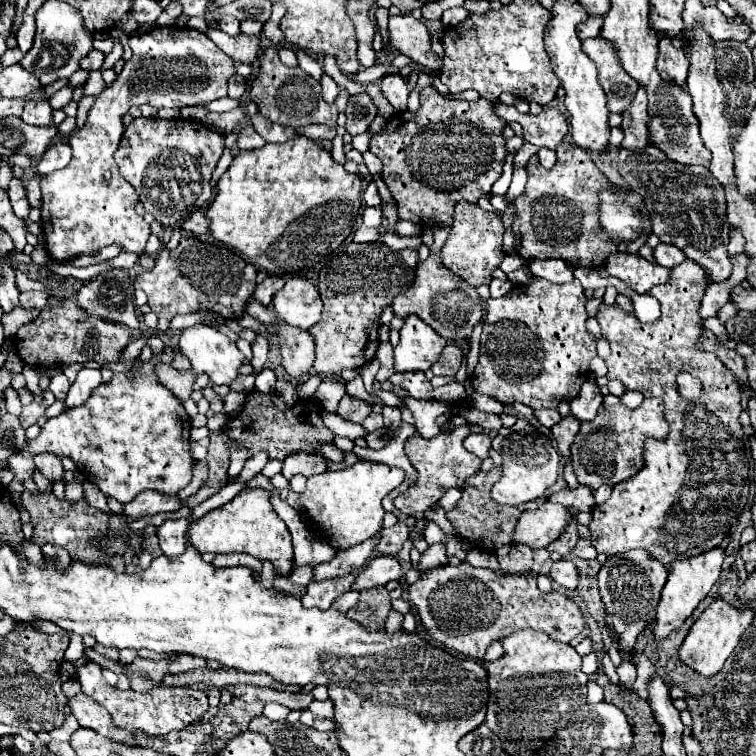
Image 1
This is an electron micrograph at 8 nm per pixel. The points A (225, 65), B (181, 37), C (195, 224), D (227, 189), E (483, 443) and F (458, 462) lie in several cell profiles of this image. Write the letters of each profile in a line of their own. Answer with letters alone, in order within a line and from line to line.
A B
C
D
E
F

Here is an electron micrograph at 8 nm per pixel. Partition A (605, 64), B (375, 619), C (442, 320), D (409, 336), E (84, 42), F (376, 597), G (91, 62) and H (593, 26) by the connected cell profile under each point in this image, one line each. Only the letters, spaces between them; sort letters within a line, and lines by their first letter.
A
B F
C
D
E
G
H

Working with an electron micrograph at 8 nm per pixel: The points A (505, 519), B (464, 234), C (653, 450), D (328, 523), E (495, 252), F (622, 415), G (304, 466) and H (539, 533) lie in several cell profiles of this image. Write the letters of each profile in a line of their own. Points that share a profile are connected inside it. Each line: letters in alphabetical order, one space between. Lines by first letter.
A
B E
C
D
F
G
H

